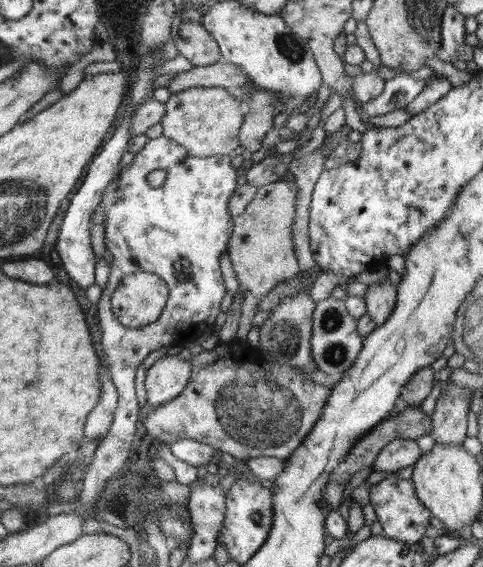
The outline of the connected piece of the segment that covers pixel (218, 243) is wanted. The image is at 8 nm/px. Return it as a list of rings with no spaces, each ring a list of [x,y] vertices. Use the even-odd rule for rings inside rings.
[[[165,135],[159,136],[159,138],[151,139],[145,147],[141,149],[139,152],[135,153],[135,158],[133,159],[133,163],[128,165],[127,167],[120,168],[118,175],[107,185],[107,188],[103,191],[103,194],[100,196],[100,204],[105,210],[106,219],[105,219],[105,246],[106,249],[113,254],[113,261],[110,264],[110,275],[109,280],[106,286],[106,289],[102,290],[102,295],[100,296],[99,302],[97,305],[97,312],[99,314],[99,330],[101,330],[101,334],[103,340],[101,340],[101,344],[103,344],[103,352],[107,354],[107,358],[109,358],[109,368],[111,368],[111,377],[113,378],[113,385],[115,385],[115,389],[117,389],[118,395],[118,406],[114,413],[113,423],[111,424],[111,429],[106,434],[106,436],[99,442],[98,447],[95,451],[95,454],[92,458],[90,458],[88,462],[88,470],[85,479],[83,480],[83,486],[80,488],[80,497],[79,501],[81,501],[85,508],[90,512],[92,516],[92,512],[94,511],[95,501],[100,497],[101,492],[107,488],[107,482],[115,476],[115,474],[121,474],[123,470],[126,470],[127,467],[132,463],[134,453],[131,447],[133,440],[135,440],[135,433],[138,432],[138,422],[141,420],[142,410],[139,408],[138,396],[136,395],[135,388],[135,371],[137,371],[137,367],[139,364],[153,352],[153,350],[159,350],[159,348],[167,348],[167,346],[173,346],[175,344],[183,344],[189,340],[197,340],[205,331],[213,330],[215,325],[215,318],[217,314],[219,314],[221,308],[221,301],[223,300],[223,296],[225,296],[225,283],[223,282],[223,277],[221,275],[220,267],[219,267],[219,259],[221,255],[226,251],[228,246],[228,240],[230,239],[232,228],[234,225],[234,219],[231,219],[231,215],[229,215],[229,211],[227,211],[227,204],[229,197],[233,194],[233,191],[239,186],[241,183],[239,181],[239,177],[237,177],[237,168],[231,165],[232,155],[217,155],[217,156],[208,156],[208,157],[195,157],[191,156],[187,149],[182,148],[179,144],[176,144],[173,140],[167,139]],[[152,169],[163,169],[166,172],[166,180],[164,185],[159,188],[153,188],[147,183],[147,174],[149,174]],[[136,272],[146,272],[151,273],[163,278],[165,284],[168,286],[168,301],[163,309],[163,312],[160,314],[160,317],[151,324],[148,324],[145,327],[141,328],[129,328],[127,326],[123,326],[115,316],[115,313],[112,311],[110,307],[110,298],[115,289],[119,285],[119,280],[125,275],[136,273]]]

